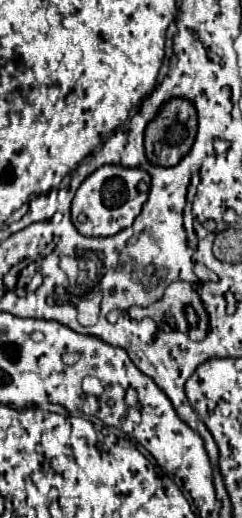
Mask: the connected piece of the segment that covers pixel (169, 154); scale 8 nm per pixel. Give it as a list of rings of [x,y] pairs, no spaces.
[[[173,97],[163,103],[161,111],[155,115],[155,119],[145,129],[145,151],[147,159],[153,165],[171,167],[177,165],[191,149],[197,135],[197,111],[189,99]]]

